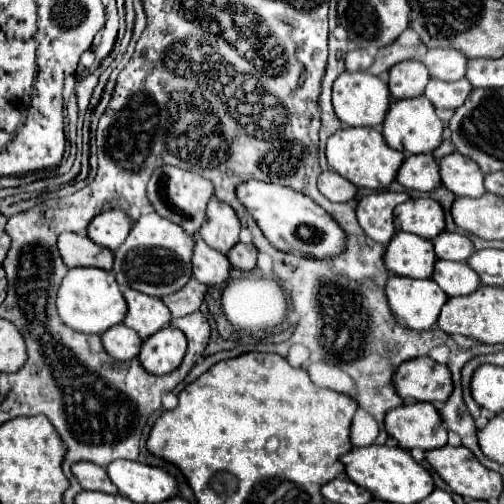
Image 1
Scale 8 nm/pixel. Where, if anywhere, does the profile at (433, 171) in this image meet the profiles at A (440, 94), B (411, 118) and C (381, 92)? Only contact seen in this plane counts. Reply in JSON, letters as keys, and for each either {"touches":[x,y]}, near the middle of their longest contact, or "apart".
{"A":"apart","B":{"touches":[418,153]},"C":"apart"}

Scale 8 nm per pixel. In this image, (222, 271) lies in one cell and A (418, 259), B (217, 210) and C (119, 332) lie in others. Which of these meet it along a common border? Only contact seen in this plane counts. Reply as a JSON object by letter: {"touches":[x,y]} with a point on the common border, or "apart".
{"A":"apart","B":{"touches":[211,247]},"C":"apart"}

